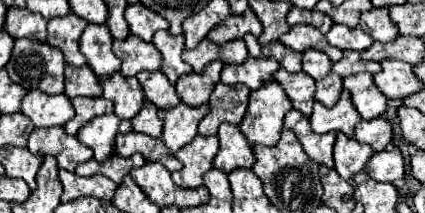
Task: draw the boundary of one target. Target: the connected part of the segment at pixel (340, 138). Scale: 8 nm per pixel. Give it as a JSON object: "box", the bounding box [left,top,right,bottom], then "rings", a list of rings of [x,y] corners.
{"box":[333,133,373,183],"rings":[[[337,133],[337,141],[333,147],[333,159],[335,159],[335,171],[347,181],[353,183],[353,175],[363,171],[365,163],[373,155],[373,149],[365,143],[359,143],[357,139],[349,139],[343,133]]]}

